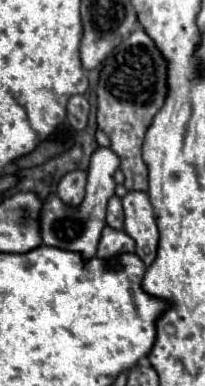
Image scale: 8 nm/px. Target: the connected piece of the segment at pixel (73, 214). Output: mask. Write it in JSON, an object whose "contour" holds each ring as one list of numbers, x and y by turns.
{"contour":[[97,147,95,153,91,155,91,165,89,165,89,181,87,181,87,195,79,207,63,203,57,195,49,195,43,201,43,209,39,215,39,231,41,239,45,245,51,247,61,247,69,251,81,253,85,259,95,257,97,243,101,237,101,231,105,227,105,211,107,211,107,201,115,193,115,171,119,169,119,157,107,149,107,147]]}

